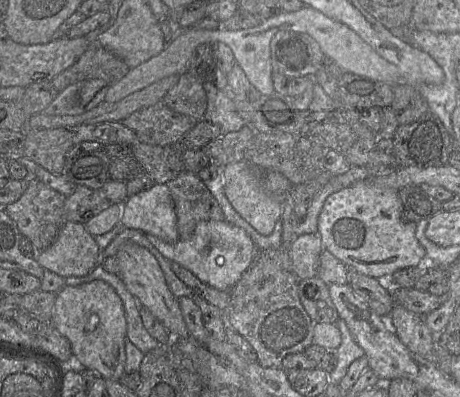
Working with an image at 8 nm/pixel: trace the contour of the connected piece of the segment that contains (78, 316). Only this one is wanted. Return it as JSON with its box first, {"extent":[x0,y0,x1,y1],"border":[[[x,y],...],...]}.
{"extent":[51,280,127,381],"border":[[[93,280],[77,286],[65,285],[56,294],[51,323],[62,336],[68,339],[73,355],[87,370],[96,372],[105,380],[119,381],[125,373],[127,324],[122,300],[108,283],[102,280]]]}

